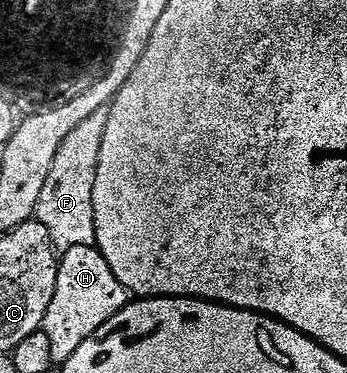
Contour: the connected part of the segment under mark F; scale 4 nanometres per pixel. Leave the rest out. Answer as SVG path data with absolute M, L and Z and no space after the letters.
M109 110L92 113L92 117L80 121L80 125L68 133L64 145L60 145L60 153L56 153L56 161L52 161L52 173L48 173L48 182L40 193L36 219L44 225L44 229L48 229L48 233L52 233L52 241L59 252L76 245L95 246L92 189L96 189L100 145L104 145L104 129L108 129L109 116Z

